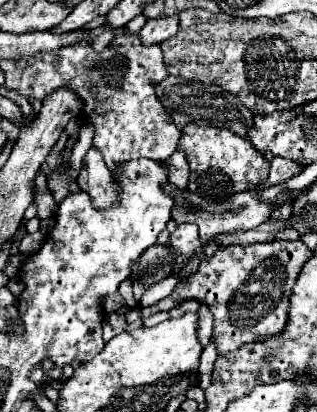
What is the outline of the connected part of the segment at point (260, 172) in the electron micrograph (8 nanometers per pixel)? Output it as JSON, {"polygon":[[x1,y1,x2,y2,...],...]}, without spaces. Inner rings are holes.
{"polygon":[[194,123,186,125,178,147,186,153,190,165,188,191,198,193,204,199,228,199,230,195,242,191,254,191,256,185,264,183,270,171,270,161,244,137,218,127,198,127]]}

